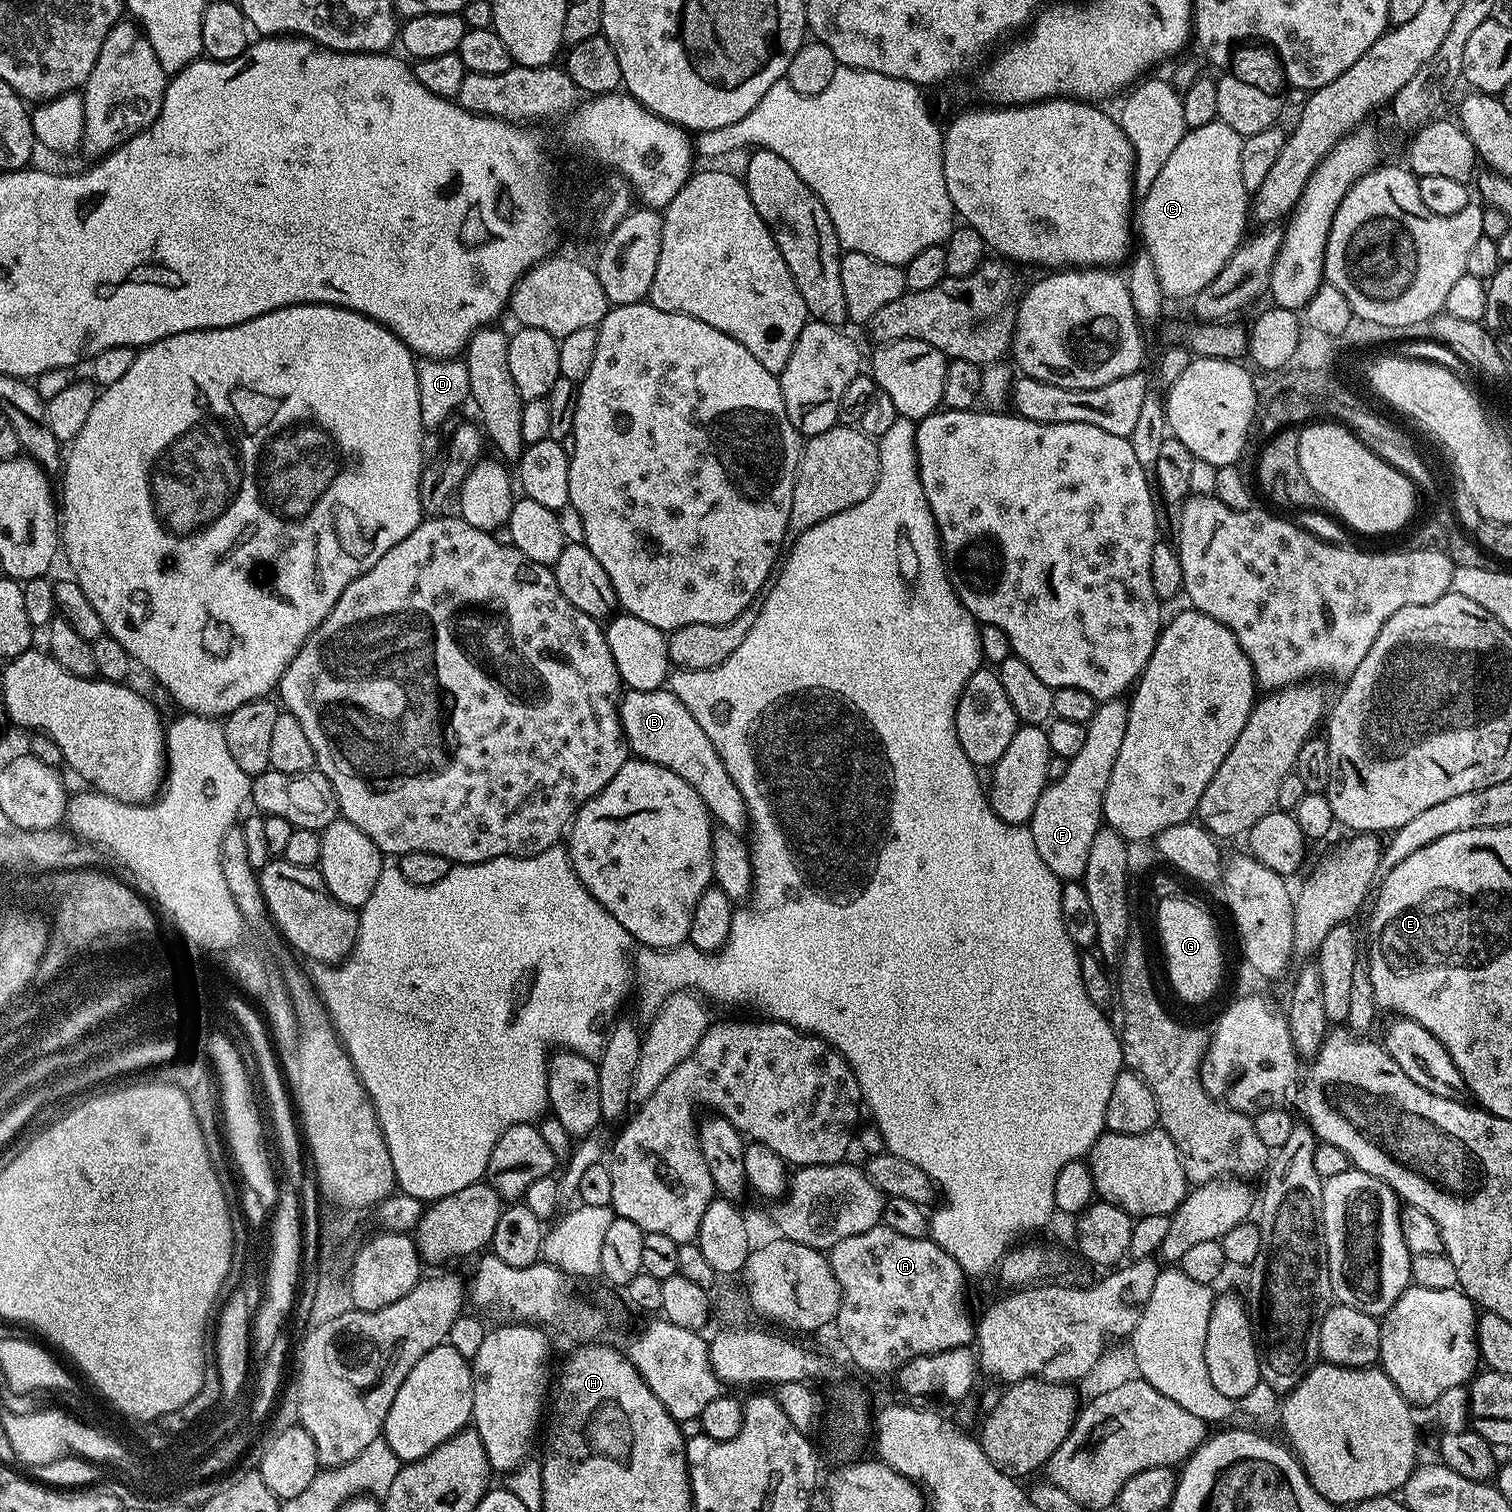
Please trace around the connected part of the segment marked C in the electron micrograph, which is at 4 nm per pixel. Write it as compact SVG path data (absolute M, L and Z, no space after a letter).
M1220 119L1189 129L1164 163L1150 192L1141 201L1138 228L1139 231L1140 228L1142 230L1143 247L1150 254L1159 285L1169 299L1193 299L1218 276L1221 268L1228 263L1244 240L1246 222L1250 218L1250 193L1242 183L1243 145L1243 137Z

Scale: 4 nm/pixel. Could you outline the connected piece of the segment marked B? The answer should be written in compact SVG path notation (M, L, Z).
M667 687L654 690L628 688L621 695L618 707L624 741L627 742L629 753L635 759L654 762L658 766L678 774L678 778L690 782L690 786L694 786L694 790L698 790L698 798L702 798L713 821L719 827L738 833L743 833L749 827L746 802L742 798L738 786L734 786L734 778L730 778L730 774L726 774L726 766L722 766L722 758L718 754L718 750L714 750L714 742L710 742L710 738L706 738L706 730L702 730L702 726L698 726L698 722L694 722L694 714L690 714L690 710L686 710L684 703L674 693Z

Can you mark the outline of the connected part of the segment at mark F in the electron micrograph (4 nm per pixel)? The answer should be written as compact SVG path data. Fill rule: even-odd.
M1123 699L1105 700L1097 703L1094 718L1086 725L1086 742L1078 754L1068 761L1066 775L1048 783L1038 798L1038 806L1034 806L1034 814L1030 821L1034 846L1038 846L1038 854L1042 854L1042 862L1050 866L1050 870L1062 882L1076 882L1086 870L1086 857L1090 855L1091 842L1095 832L1102 827L1104 814L1104 791L1110 782L1110 770L1114 770L1114 758L1118 758L1118 750L1122 747L1122 738L1126 735L1128 721L1128 705Z

